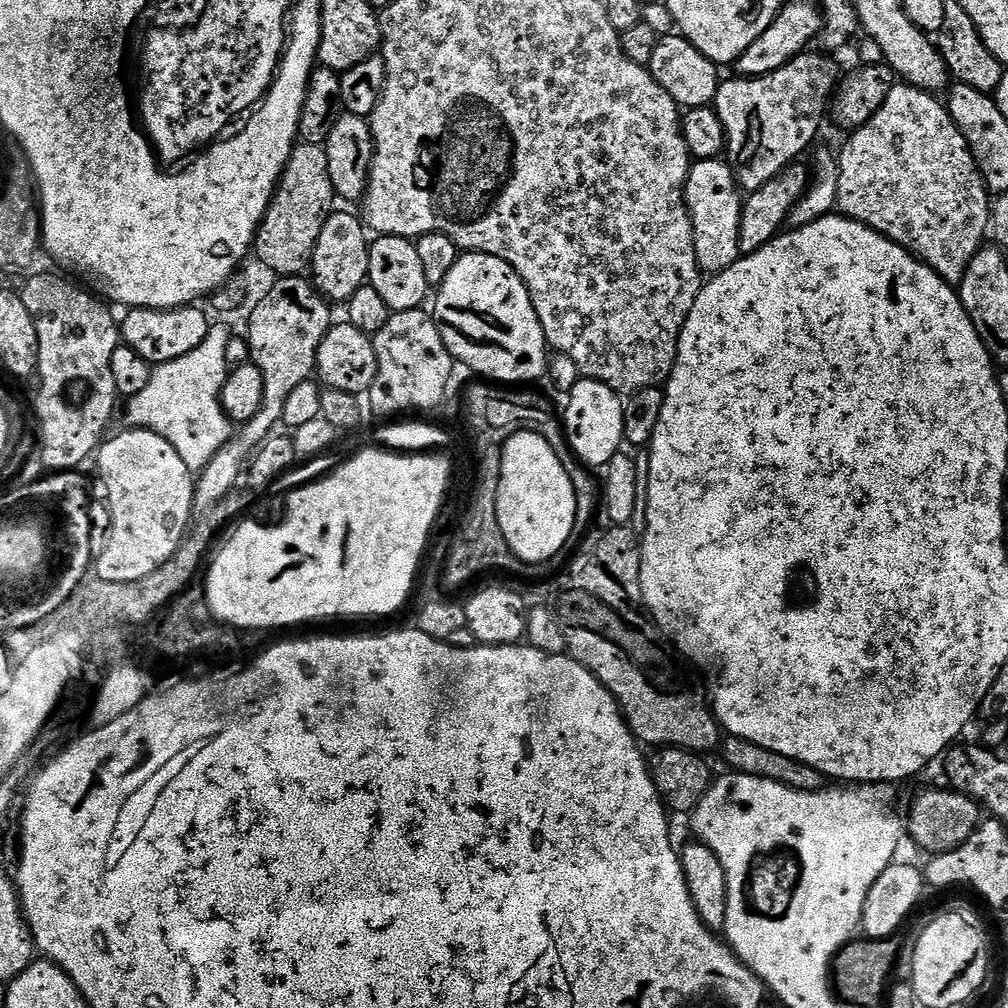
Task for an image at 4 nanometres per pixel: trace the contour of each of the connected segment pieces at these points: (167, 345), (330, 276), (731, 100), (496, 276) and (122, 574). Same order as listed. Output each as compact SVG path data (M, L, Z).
M200 306L187 308L134 308L125 311L119 321L120 338L123 344L130 346L136 354L142 354L150 365L174 362L183 355L190 354L206 339L210 327L209 313Z
M333 211L322 228L312 255L310 274L322 296L333 303L347 302L355 290L367 283L369 272L370 238L363 219L356 213Z
M812 51L801 52L786 66L765 76L725 79L716 91L714 107L724 127L726 163L732 168L741 193L760 191L817 143L816 135L824 120L826 124L826 113L842 72L836 69L831 55Z
M464 252L457 255L450 274L435 289L436 312L434 319L450 350L453 361L465 364L477 372L477 377L499 382L504 386L528 386L531 380L543 377L548 371L550 349L544 337L542 322L534 310L534 302L524 285L524 279L502 258L494 258L485 252Z
M129 427L127 431L117 436L109 435L94 456L100 480L108 491L108 512L112 515L108 541L94 556L94 576L97 580L112 583L138 582L138 578L146 578L146 574L154 574L154 570L161 568L180 549L194 519L196 503L194 473L182 462L174 446L148 429Z

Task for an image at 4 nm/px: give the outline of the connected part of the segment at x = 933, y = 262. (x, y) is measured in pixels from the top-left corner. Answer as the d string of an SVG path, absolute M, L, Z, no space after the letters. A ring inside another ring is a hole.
M900 82L890 88L882 108L864 126L849 135L845 139L848 141L845 142L844 149L838 152L840 173L838 174L836 208L852 220L862 222L873 228L875 232L881 232L884 236L889 236L898 246L902 246L907 252L913 253L917 260L931 266L947 284L956 286L959 285L960 280L966 274L966 266L970 266L974 254L979 252L985 243L984 235L986 237L989 235L990 193L988 187L984 185L984 179L974 162L974 158L970 154L966 138L962 138L962 134L956 123L952 121L952 116L949 114L947 107L941 101L939 104L936 100L939 99L933 93L923 92L920 88L915 88L913 84Z

